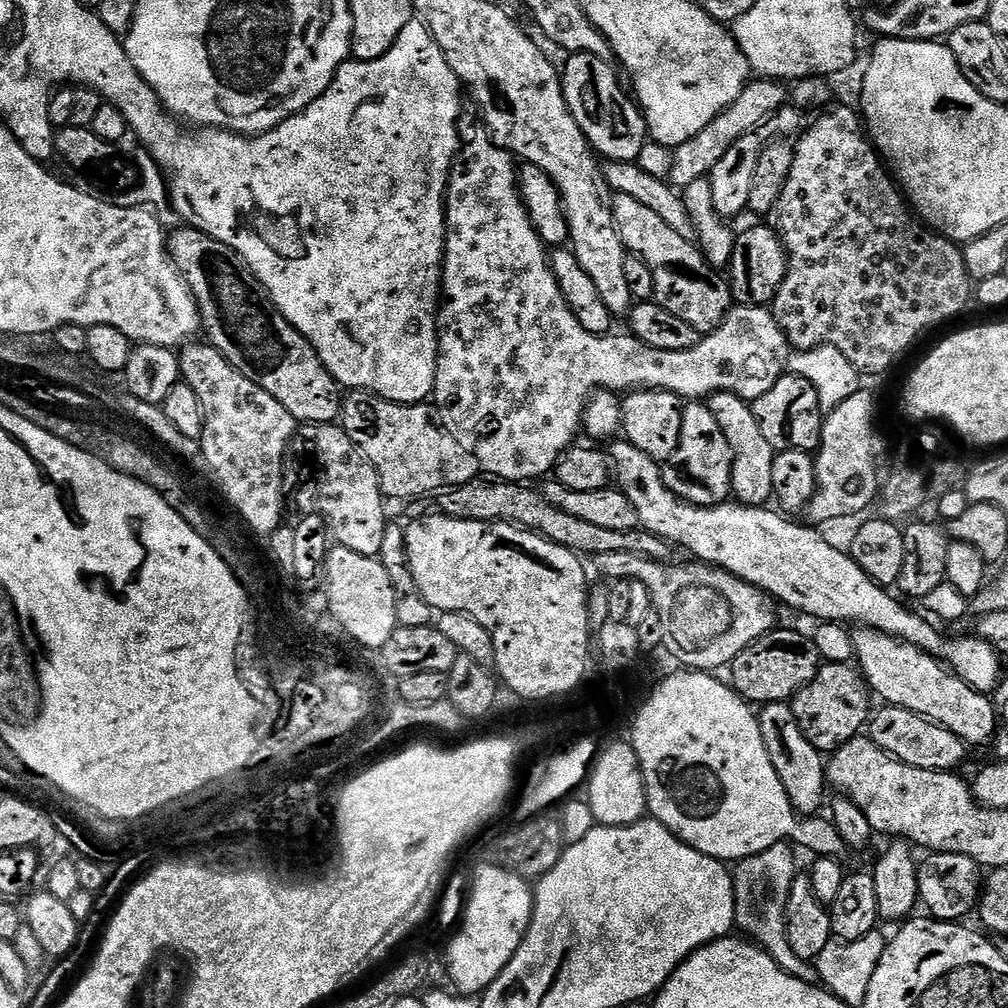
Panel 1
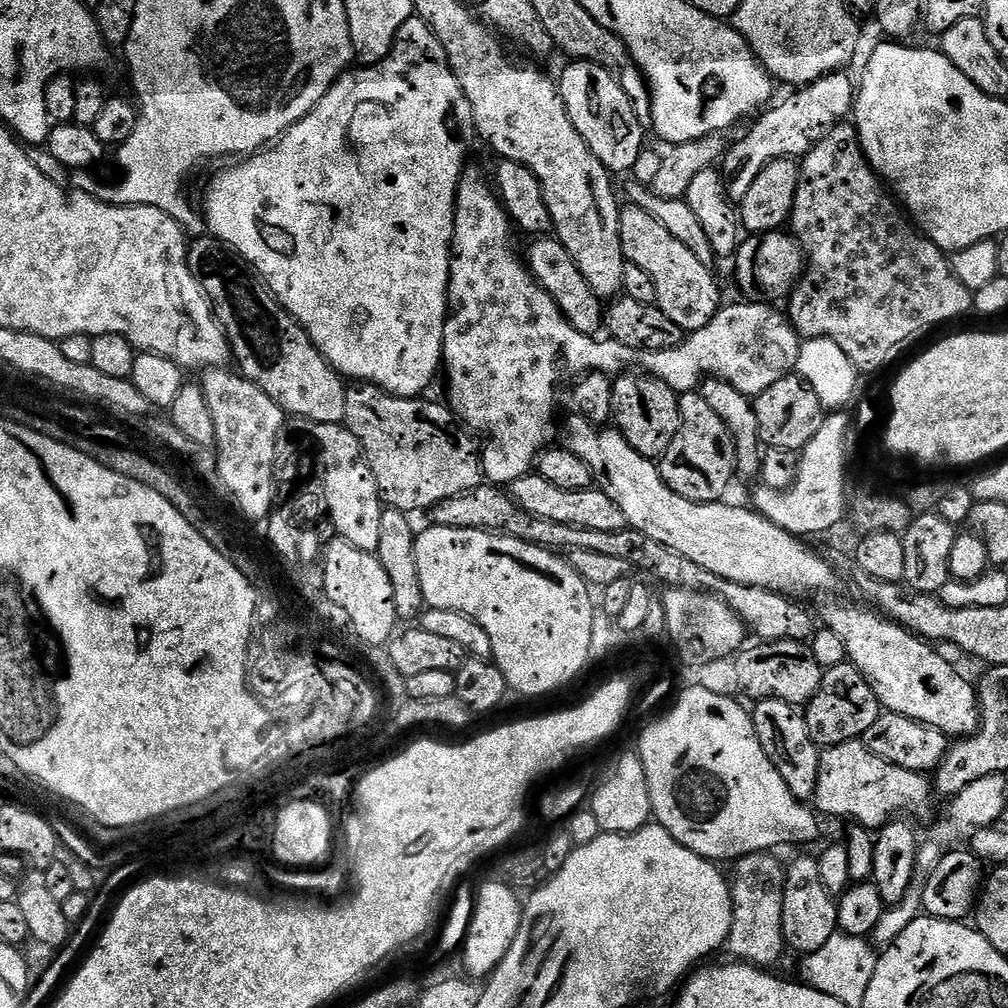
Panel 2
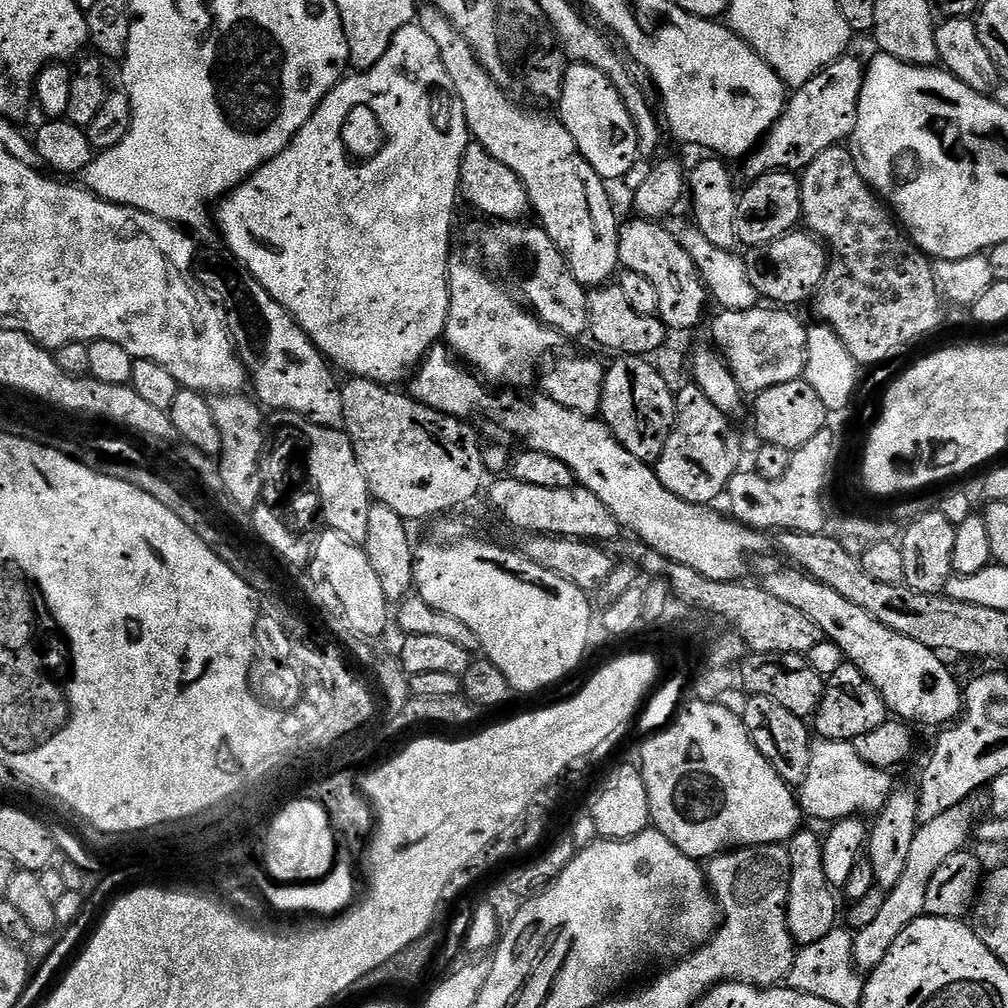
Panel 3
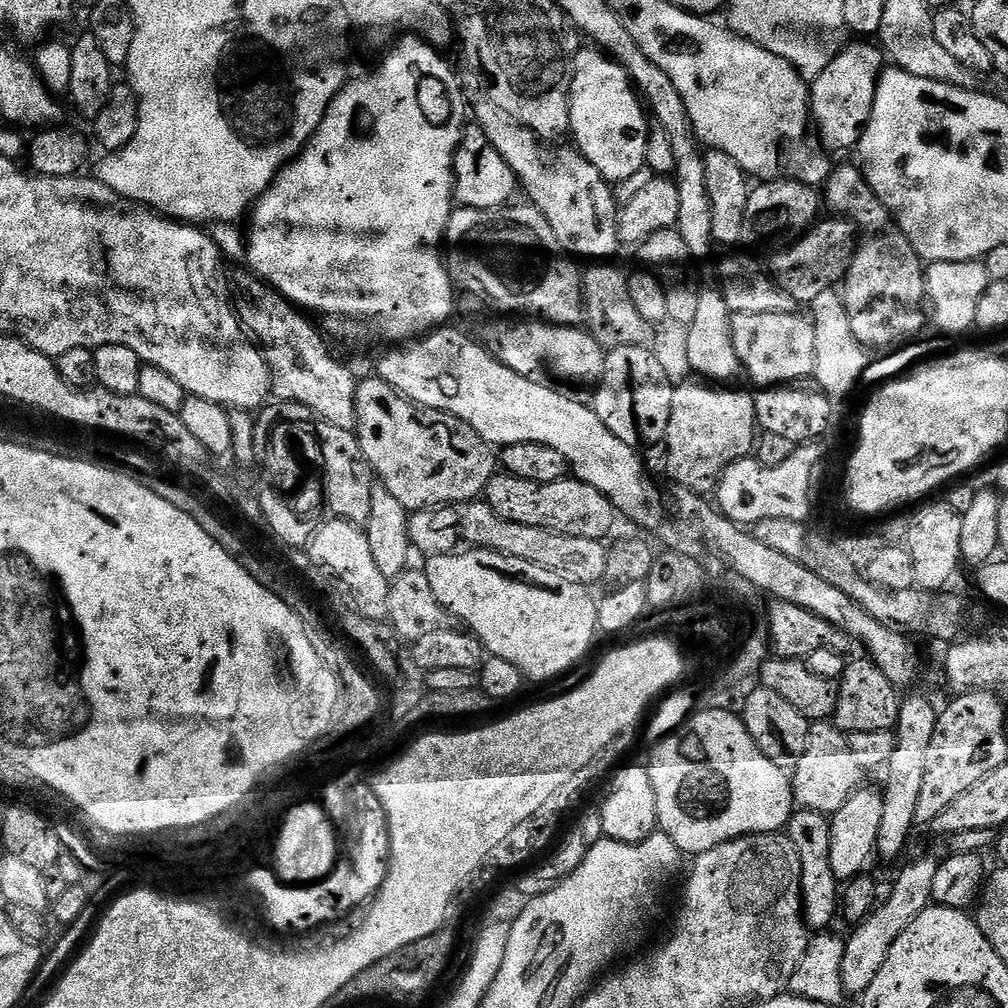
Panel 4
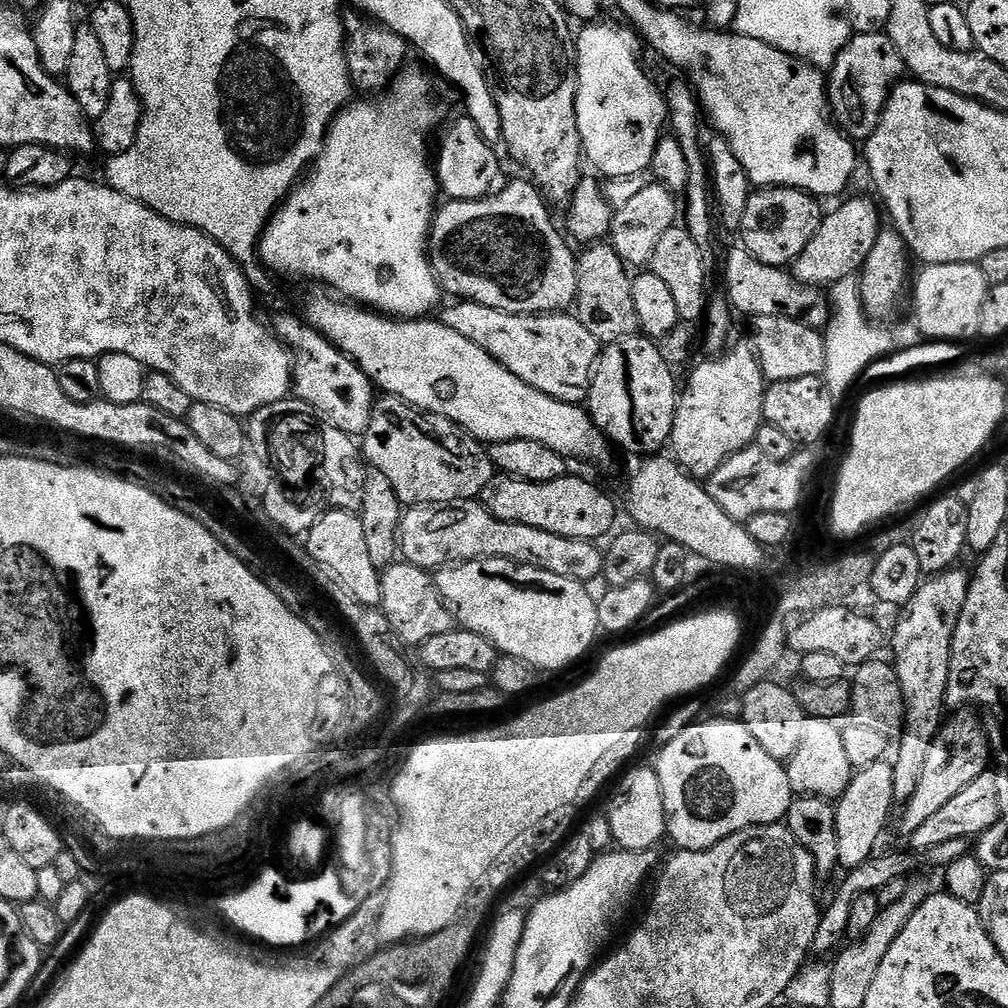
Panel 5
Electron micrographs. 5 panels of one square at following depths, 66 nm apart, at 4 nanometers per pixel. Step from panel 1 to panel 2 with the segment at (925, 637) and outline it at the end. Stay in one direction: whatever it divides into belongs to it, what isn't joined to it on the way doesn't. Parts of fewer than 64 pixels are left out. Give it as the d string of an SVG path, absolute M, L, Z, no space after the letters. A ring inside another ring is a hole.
M569 415L568 425L562 428L562 444L569 452L582 458L592 471L595 487L606 493L610 502L626 514L628 527L646 534L646 538L654 538L654 542L662 542L670 550L690 558L690 562L698 562L702 570L714 574L717 581L729 580L732 584L745 584L748 590L774 592L789 598L808 596L811 592L828 592L835 586L838 573L819 552L807 548L805 541L799 536L791 536L782 526L774 526L774 522L753 510L751 507L735 508L729 502L714 504L695 504L670 490L660 477L659 467L648 460L638 450L626 442L626 438L615 427L600 427L588 420L587 416Z

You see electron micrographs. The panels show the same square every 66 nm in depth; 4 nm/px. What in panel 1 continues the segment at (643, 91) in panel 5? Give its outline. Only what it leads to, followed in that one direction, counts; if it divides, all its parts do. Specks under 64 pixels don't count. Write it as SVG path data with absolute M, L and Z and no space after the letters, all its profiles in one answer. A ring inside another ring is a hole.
M590 53L572 54L567 59L564 68L562 64L564 97L578 122L578 126L584 132L584 137L601 157L607 158L609 161L639 161L640 151L646 143L644 113L638 107L637 101L629 93L629 97L624 93L624 88L620 85L615 70L611 68L613 65L607 60L592 56Z

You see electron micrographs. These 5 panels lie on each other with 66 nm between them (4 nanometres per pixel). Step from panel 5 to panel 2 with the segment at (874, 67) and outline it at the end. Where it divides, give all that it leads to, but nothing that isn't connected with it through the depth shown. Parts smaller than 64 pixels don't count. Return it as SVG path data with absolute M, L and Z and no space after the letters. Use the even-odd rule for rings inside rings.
M844 70L830 72L813 84L793 91L796 92L793 96L786 97L781 104L773 103L755 117L756 125L733 148L731 145L722 157L724 192L729 200L739 202L746 198L746 190L750 190L754 178L758 178L770 162L803 158L832 128L845 123L853 115L858 88L848 74Z

